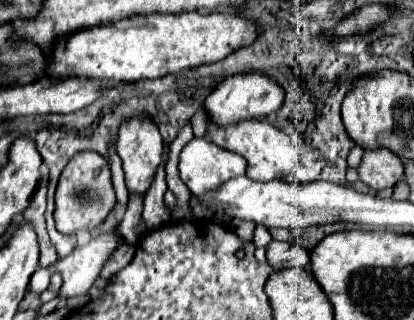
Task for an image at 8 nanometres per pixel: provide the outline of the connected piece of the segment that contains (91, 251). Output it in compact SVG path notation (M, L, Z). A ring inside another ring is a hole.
M117 226L107 232L107 234L101 234L97 238L93 238L87 246L81 246L81 248L75 248L69 256L61 258L59 262L55 262L47 268L39 268L31 277L29 289L37 294L44 291L54 273L59 273L63 276L63 286L61 286L61 296L65 298L71 298L71 296L83 296L87 294L87 290L95 284L95 280L99 278L101 270L103 270L103 264L109 260L109 256L123 244L123 236L117 232Z

